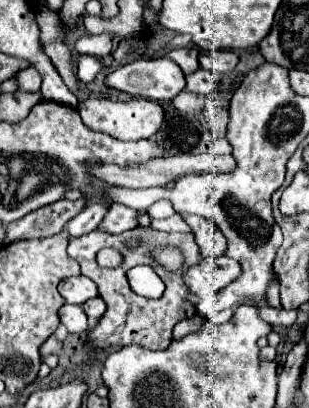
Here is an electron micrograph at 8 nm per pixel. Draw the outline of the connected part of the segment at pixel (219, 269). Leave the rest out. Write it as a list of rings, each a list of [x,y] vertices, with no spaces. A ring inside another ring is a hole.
[[[227,255],[215,259],[203,259],[199,265],[185,271],[185,281],[191,293],[205,297],[225,289],[229,283],[241,277],[241,265]]]

